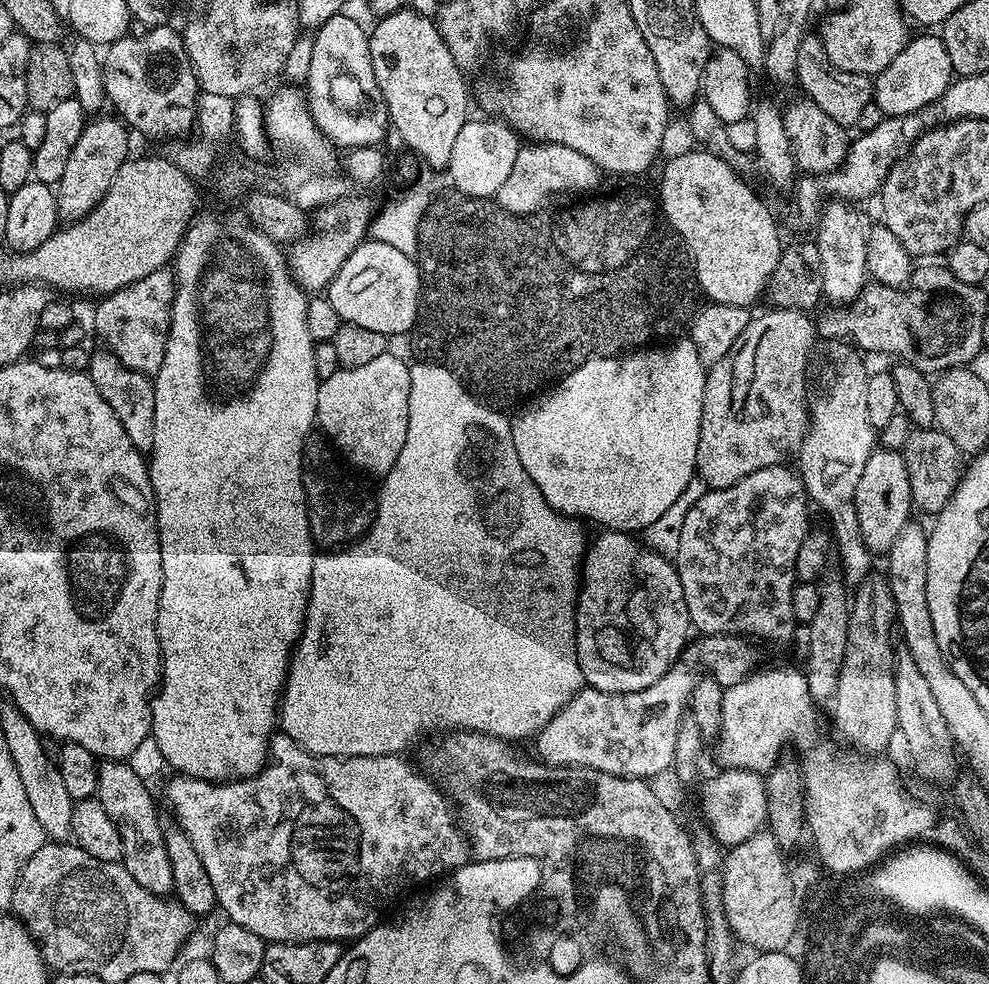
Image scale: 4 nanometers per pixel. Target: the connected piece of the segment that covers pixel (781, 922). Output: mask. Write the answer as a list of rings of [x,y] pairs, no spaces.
[[[761,830],[746,838],[746,842],[731,849],[728,861],[724,864],[724,916],[731,935],[757,953],[782,952],[789,946],[792,935],[796,932],[796,923],[800,920],[800,908],[796,905],[798,890],[790,884],[790,860],[787,860],[785,849],[774,838],[774,834]]]

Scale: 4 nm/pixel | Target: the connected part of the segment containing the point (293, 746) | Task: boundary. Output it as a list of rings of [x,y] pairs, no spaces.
[[[276,734],[270,741],[270,755],[263,770],[257,776],[215,782],[176,774],[168,784],[168,804],[172,807],[177,822],[180,823],[177,824],[179,831],[184,832],[186,838],[190,838],[194,850],[198,850],[198,858],[202,858],[202,866],[206,874],[210,874],[216,903],[221,909],[224,907],[224,912],[228,915],[225,917],[231,923],[246,926],[246,930],[254,930],[254,934],[258,934],[265,942],[273,944],[305,944],[311,940],[355,942],[361,936],[365,936],[371,928],[376,927],[381,919],[380,912],[376,908],[382,907],[387,900],[394,899],[407,886],[408,880],[432,880],[440,875],[443,877],[463,864],[469,863],[470,860],[470,844],[461,825],[455,819],[452,821],[448,817],[449,801],[442,795],[441,789],[419,767],[411,768],[403,760],[404,758],[400,754],[311,756],[288,736]]]

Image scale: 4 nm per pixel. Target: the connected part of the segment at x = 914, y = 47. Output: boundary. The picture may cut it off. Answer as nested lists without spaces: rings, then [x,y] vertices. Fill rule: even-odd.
[[[916,36],[909,39],[908,44],[874,77],[874,102],[884,111],[885,116],[905,116],[922,110],[948,89],[952,83],[954,73],[950,54],[946,50],[943,39],[936,36]]]

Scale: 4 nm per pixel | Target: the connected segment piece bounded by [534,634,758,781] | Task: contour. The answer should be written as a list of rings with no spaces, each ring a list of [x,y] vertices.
[[[743,635],[715,636],[718,637],[693,639],[670,671],[641,692],[599,692],[587,686],[581,688],[535,737],[535,755],[555,768],[589,768],[631,780],[651,781],[652,776],[668,772],[673,767],[679,723],[689,707],[692,688],[698,679],[696,667],[715,676],[724,689],[757,671],[756,652]]]

